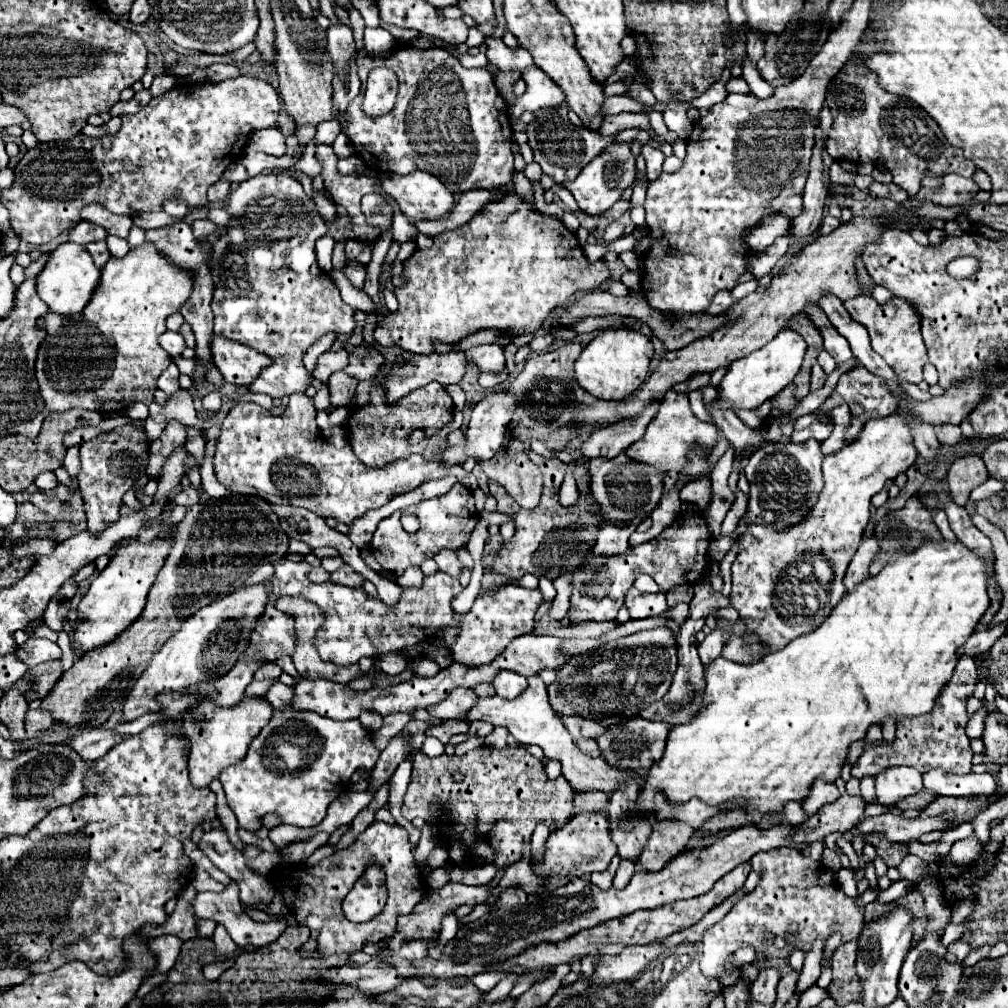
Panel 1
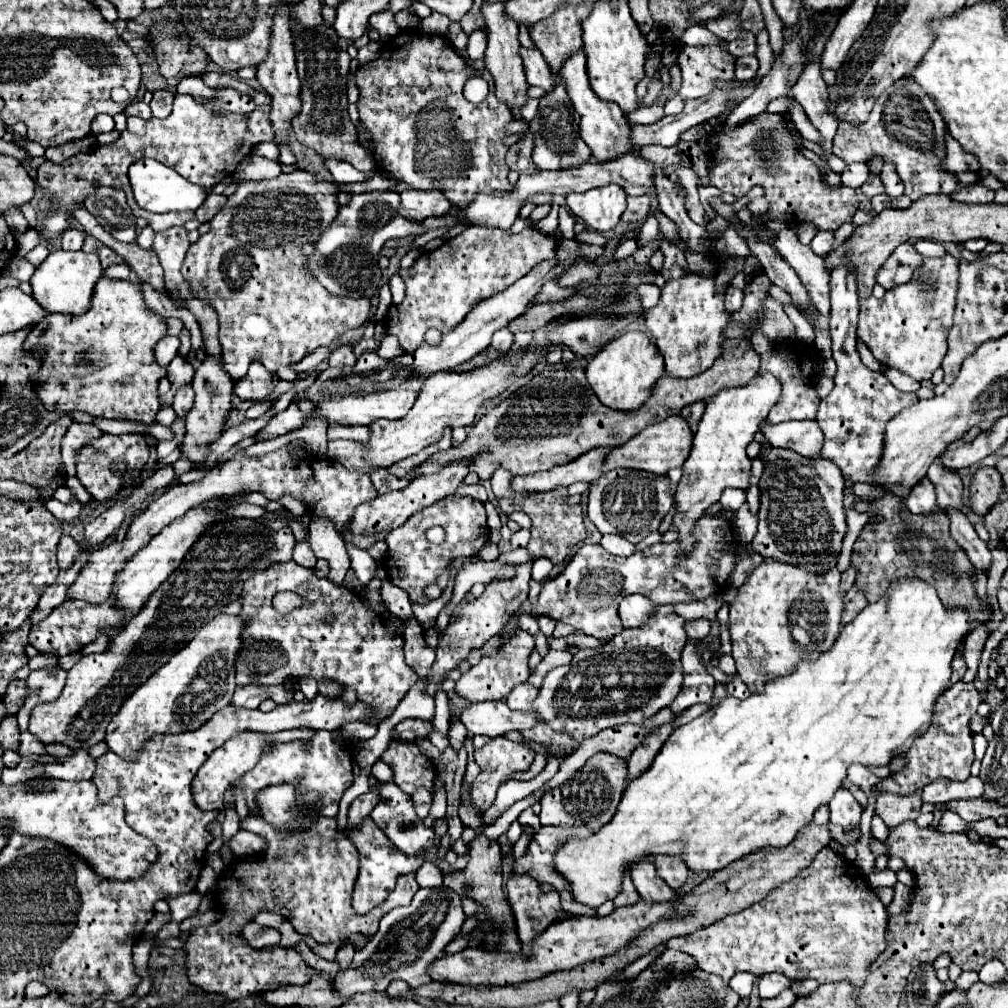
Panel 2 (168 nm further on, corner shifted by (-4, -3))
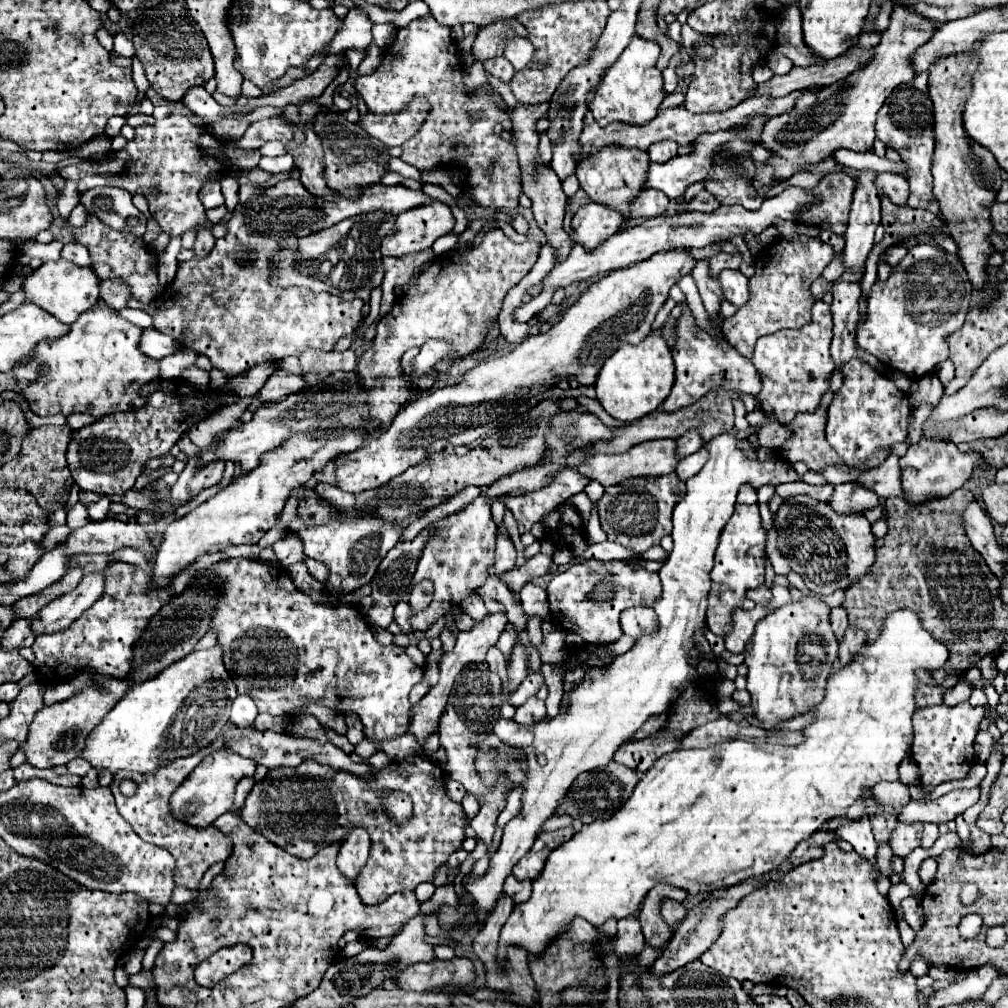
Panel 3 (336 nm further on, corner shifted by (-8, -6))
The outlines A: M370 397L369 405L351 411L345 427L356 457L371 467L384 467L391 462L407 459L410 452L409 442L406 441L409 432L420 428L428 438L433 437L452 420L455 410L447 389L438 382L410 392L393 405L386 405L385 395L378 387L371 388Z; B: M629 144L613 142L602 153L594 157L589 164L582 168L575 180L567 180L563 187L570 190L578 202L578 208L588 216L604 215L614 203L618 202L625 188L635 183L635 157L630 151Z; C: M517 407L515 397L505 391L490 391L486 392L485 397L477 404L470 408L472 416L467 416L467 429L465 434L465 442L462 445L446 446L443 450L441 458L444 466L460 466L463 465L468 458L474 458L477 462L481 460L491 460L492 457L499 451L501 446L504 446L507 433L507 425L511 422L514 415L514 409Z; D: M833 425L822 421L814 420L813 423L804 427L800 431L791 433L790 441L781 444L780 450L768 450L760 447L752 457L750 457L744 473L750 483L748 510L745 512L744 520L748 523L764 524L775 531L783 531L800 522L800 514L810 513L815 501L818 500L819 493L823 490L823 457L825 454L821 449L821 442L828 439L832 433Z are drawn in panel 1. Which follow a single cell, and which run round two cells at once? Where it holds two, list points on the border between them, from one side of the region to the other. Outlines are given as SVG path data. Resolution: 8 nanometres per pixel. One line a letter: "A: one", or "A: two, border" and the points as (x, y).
A: one
B: one
C: one
D: two, border (789, 441), (805, 442), (812, 438), (820, 442)

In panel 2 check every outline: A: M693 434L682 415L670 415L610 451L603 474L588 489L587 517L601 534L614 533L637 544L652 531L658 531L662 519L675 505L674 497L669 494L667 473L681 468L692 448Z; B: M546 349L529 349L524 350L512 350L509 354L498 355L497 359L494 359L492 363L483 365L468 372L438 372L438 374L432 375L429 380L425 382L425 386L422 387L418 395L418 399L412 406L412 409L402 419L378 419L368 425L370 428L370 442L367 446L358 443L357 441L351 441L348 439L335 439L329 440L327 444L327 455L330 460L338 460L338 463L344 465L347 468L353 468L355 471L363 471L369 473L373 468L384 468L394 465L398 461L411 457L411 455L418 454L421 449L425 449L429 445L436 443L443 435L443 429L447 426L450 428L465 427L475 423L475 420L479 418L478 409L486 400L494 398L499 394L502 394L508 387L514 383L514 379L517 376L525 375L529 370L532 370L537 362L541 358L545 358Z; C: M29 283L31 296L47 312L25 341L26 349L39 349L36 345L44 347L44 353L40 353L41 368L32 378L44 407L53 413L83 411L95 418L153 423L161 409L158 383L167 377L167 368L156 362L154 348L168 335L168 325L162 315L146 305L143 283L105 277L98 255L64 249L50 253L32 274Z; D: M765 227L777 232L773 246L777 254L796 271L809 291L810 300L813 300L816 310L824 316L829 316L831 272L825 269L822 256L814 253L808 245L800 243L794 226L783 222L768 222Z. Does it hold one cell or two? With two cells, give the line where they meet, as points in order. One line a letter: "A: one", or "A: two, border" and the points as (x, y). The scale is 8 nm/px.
A: two, border (603, 472), (611, 468), (627, 467), (666, 476)
B: one
C: two, border (103, 276), (95, 283), (89, 308), (83, 314), (47, 314)
D: one

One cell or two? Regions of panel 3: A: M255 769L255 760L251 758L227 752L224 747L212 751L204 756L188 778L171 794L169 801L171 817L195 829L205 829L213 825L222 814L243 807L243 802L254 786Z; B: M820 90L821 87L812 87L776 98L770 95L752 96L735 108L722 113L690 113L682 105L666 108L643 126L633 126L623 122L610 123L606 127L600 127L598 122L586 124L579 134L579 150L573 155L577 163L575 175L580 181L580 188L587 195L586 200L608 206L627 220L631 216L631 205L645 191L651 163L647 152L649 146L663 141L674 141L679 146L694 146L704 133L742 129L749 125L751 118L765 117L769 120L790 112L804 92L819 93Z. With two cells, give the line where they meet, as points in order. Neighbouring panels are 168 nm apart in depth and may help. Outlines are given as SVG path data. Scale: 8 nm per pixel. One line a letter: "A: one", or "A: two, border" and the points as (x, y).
A: two, border (252, 776), (246, 775), (235, 786), (232, 803), (234, 810)
B: two, border (646, 151), (609, 145), (577, 163)

